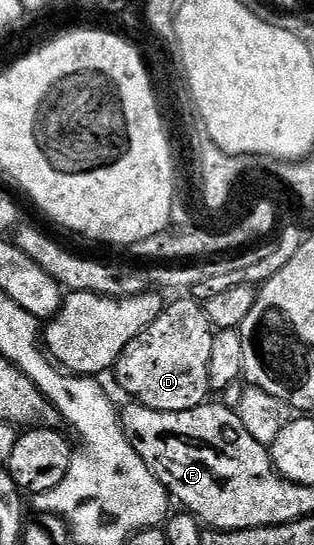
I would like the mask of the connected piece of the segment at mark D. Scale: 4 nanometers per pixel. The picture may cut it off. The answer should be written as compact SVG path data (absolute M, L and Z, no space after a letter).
M194 299L186 300L170 302L163 314L121 351L113 376L132 402L157 411L189 411L208 400L207 393L212 392L209 354L215 333L206 308Z

